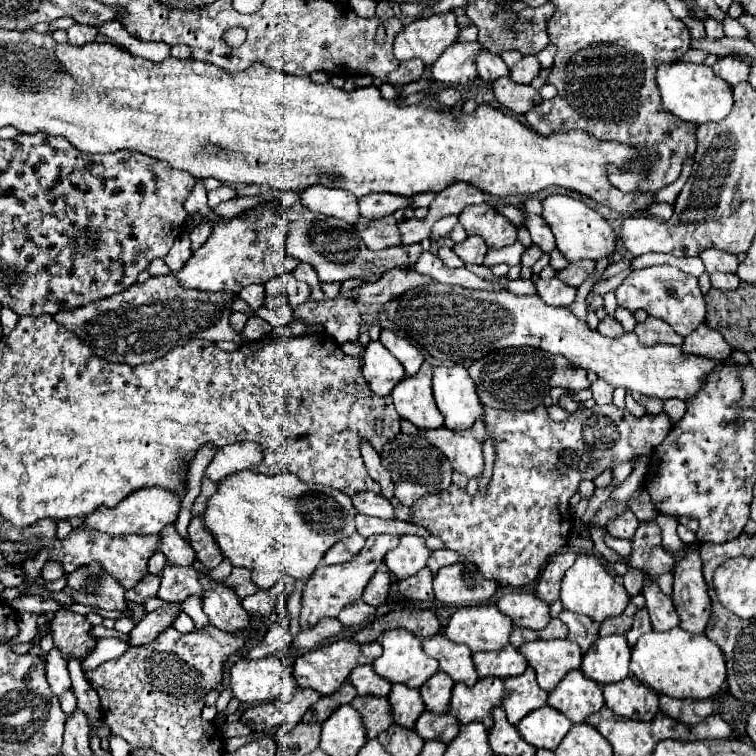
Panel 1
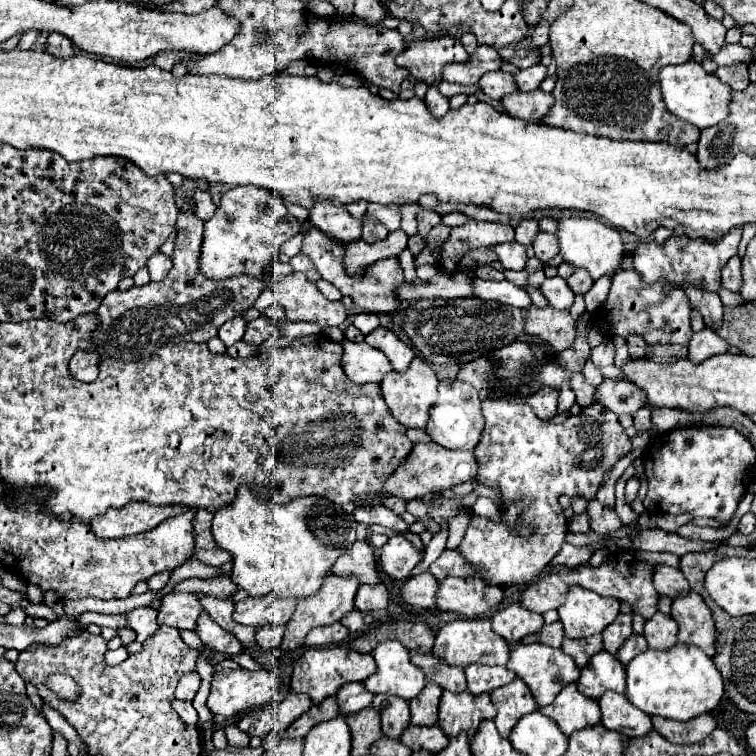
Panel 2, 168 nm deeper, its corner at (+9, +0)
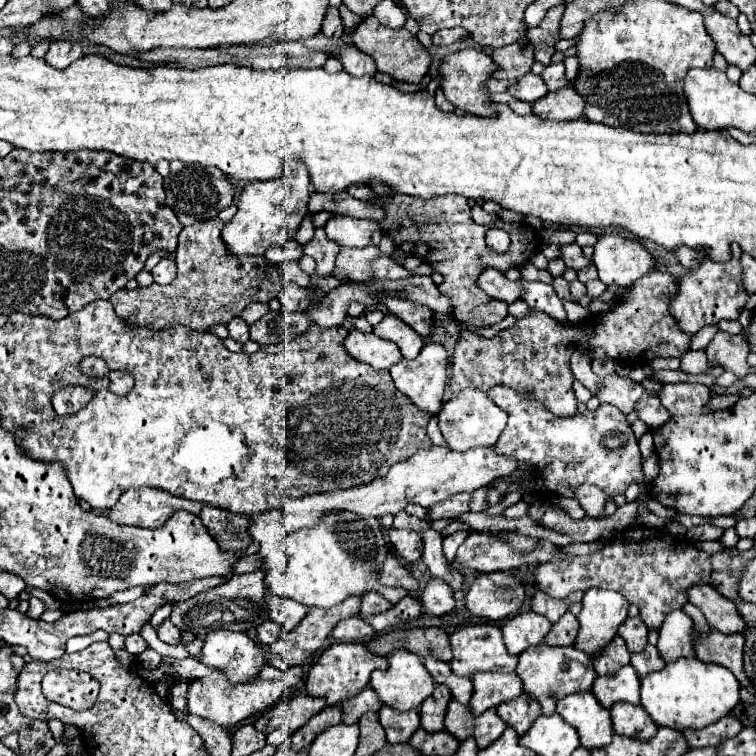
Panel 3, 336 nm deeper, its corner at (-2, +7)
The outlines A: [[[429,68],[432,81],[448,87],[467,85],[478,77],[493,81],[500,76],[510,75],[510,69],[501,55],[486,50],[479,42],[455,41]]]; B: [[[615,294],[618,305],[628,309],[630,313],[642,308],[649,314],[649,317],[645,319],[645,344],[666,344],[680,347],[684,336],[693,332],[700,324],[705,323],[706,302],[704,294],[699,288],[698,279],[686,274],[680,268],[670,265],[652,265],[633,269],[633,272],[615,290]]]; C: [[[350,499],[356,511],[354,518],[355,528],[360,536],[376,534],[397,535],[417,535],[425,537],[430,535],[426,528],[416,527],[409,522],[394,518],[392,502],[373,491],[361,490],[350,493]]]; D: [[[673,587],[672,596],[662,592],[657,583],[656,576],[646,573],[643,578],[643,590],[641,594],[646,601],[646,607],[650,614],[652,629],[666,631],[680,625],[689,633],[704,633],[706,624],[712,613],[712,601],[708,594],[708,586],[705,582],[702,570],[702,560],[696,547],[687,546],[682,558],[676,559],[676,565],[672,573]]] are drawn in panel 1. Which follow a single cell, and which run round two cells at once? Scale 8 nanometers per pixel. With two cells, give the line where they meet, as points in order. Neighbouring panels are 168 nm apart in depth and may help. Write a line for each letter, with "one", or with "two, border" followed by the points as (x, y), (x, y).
A: two, border (481, 46), (473, 56), (473, 63), (478, 76)
B: two, border (649, 315), (659, 317), (683, 337)
C: two, border (356, 513), (380, 518), (394, 518)
D: two, border (672, 596), (672, 603), (680, 624)

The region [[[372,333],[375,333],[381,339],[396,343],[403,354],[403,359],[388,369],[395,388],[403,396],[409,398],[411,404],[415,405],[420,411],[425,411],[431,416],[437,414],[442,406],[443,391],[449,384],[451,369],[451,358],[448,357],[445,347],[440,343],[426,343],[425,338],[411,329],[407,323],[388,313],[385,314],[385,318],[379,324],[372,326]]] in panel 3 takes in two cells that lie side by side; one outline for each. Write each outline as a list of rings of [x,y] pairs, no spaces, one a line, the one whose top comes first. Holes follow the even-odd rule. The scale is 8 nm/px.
[[[385,314],[382,321],[372,326],[372,333],[381,339],[396,343],[405,359],[415,359],[425,346],[424,337],[411,329],[407,323],[392,314]]]
[[[425,342],[425,346],[421,349],[421,353],[415,359],[401,359],[399,363],[395,363],[388,370],[391,378],[393,378],[395,388],[403,394],[403,396],[411,400],[411,404],[415,405],[420,411],[425,411],[431,416],[440,411],[443,401],[443,391],[449,384],[449,375],[451,369],[451,358],[445,347],[440,343]]]

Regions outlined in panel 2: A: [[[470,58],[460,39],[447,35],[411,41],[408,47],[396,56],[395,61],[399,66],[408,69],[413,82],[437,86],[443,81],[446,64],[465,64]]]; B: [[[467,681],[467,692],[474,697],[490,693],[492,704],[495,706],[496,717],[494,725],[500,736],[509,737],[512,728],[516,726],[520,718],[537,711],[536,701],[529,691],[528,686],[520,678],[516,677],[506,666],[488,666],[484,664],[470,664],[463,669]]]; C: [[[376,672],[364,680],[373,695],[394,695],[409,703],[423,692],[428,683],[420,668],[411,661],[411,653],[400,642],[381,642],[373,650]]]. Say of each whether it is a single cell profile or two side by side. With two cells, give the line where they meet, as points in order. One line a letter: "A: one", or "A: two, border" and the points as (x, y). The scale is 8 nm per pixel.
A: one
B: two, border (517, 677), (503, 686), (490, 693)
C: one

